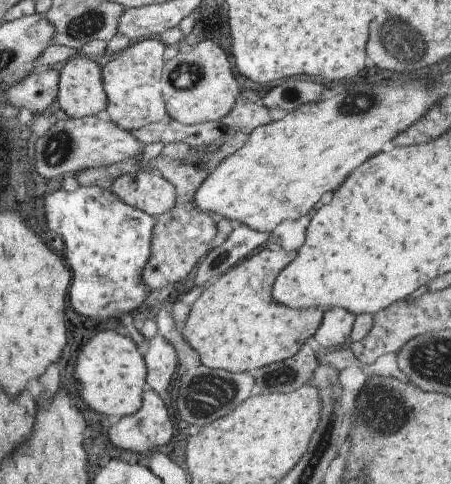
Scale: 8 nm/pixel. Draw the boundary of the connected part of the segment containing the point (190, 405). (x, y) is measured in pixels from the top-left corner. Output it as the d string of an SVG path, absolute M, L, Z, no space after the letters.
M164 301L157 312L155 323L157 324L157 334L164 337L173 347L177 356L180 382L178 394L174 399L178 416L186 424L198 424L203 427L215 421L216 418L224 416L226 412L234 410L245 398L248 398L255 390L251 372L231 373L224 369L209 369L199 360L199 354L182 338L182 334L176 331L176 324L170 317L170 308L175 301Z

